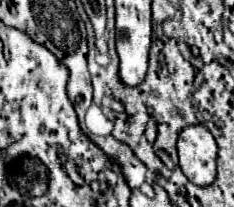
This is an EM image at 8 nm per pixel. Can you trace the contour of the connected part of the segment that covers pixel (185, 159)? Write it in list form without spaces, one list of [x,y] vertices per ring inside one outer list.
[[[196,124],[194,128],[184,128],[178,138],[178,156],[184,176],[196,186],[210,186],[216,180],[216,140]]]

